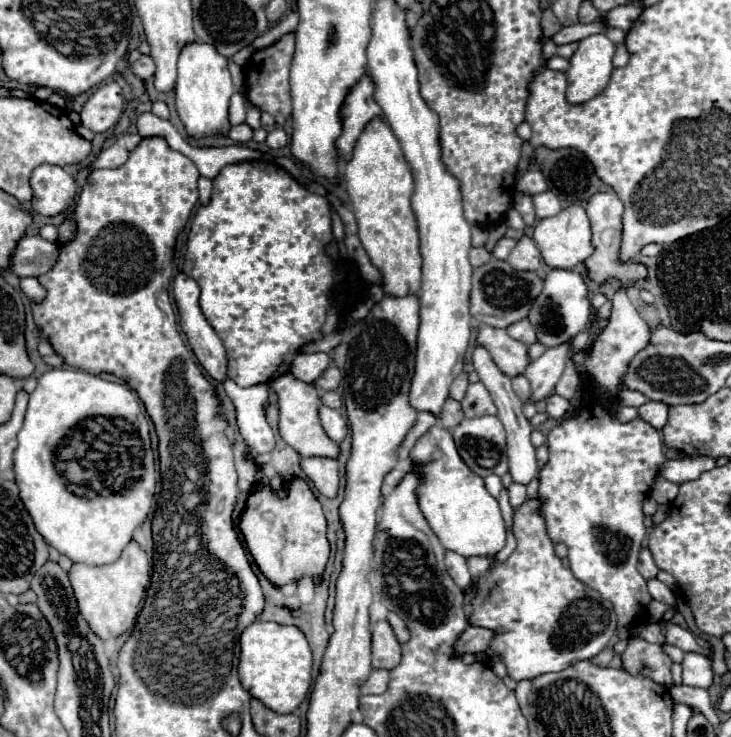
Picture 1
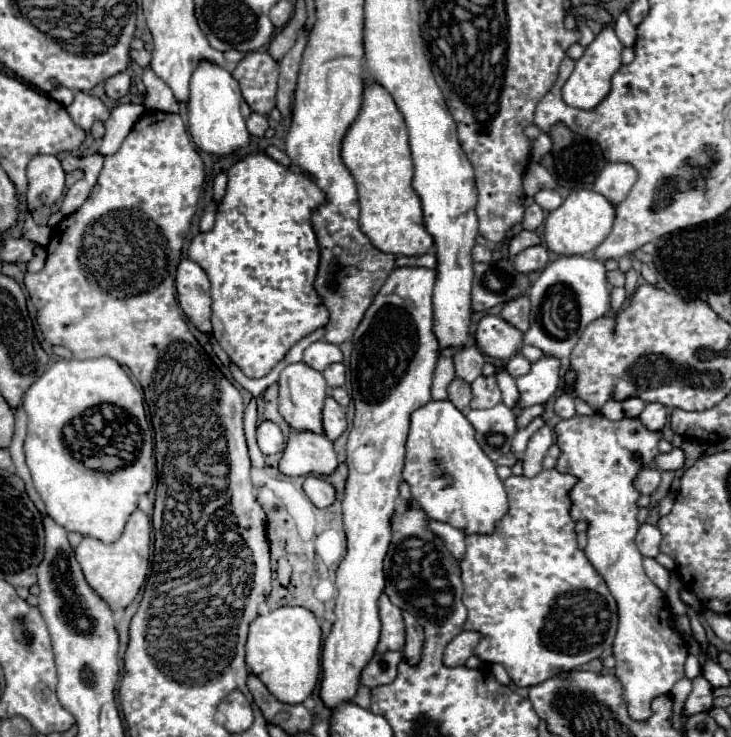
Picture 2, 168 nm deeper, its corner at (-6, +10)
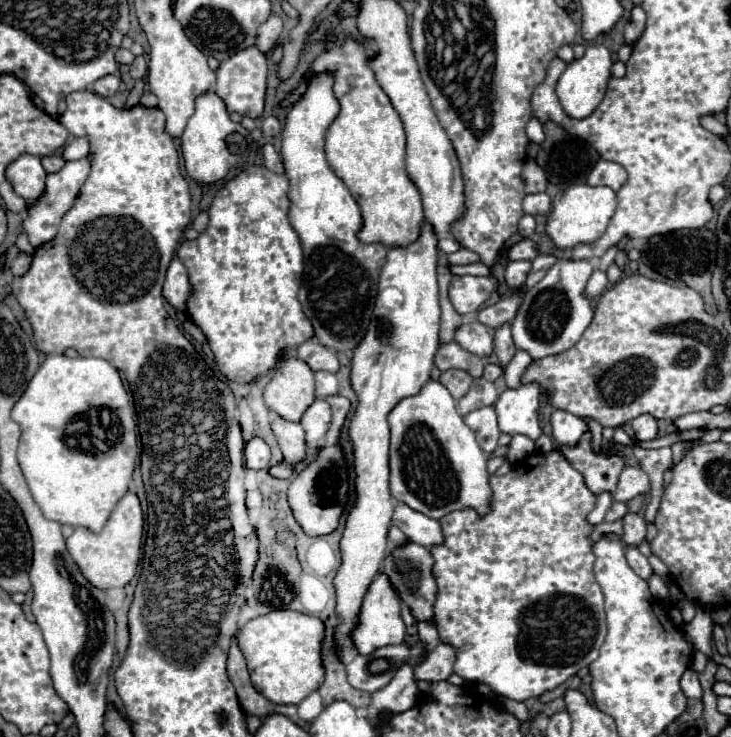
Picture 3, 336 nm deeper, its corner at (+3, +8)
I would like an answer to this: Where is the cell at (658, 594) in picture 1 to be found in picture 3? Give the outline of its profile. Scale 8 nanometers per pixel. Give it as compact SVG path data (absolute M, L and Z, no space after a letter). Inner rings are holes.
M625 547L625 555L627 555L629 567L631 567L637 575L641 575L641 579L647 581L647 579L653 575L653 569L651 569L647 557L643 557L637 547Z

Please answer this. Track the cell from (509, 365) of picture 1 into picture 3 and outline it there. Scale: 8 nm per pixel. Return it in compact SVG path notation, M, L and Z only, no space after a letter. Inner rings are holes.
M471 321L471 323L465 323L457 329L455 341L463 349L467 349L469 353L475 353L479 357L487 357L493 353L493 335L495 335L493 329L485 327L483 323Z

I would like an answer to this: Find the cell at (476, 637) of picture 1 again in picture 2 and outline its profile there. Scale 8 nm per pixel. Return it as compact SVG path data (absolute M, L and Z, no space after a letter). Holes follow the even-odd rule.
M462 631L458 637L454 637L446 649L444 649L444 665L446 667L458 667L464 665L466 659L472 655L474 647L478 645L480 635L474 631Z

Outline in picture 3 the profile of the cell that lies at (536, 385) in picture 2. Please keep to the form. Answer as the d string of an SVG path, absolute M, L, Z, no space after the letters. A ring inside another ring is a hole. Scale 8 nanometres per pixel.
M531 381L517 389L507 389L499 395L497 403L493 405L499 419L499 429L503 433L515 435L525 433L533 441L539 439L542 429L539 427L539 383Z

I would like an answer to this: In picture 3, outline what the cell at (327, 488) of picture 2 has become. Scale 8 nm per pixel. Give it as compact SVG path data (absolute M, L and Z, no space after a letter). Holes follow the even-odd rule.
M331 395L327 399L327 403L333 409L333 421L331 421L331 427L329 427L325 443L323 443L325 447L319 451L317 461L311 461L295 477L295 481L289 485L289 491L287 491L289 505L291 505L293 513L295 513L295 519L299 521L303 531L307 535L311 535L311 537L327 535L327 533L331 533L339 525L339 517L341 517L343 507L347 503L347 489L349 489L347 467L345 467L345 459L341 455L341 449L337 445L337 437L339 437L339 431L343 427L343 421L347 417L347 411L349 411L351 403L349 403L349 399L345 399L341 395Z

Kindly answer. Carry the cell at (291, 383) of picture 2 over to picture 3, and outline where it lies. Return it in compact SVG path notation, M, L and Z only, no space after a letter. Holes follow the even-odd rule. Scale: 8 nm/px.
M287 357L281 367L275 371L273 379L263 391L265 405L275 411L279 417L289 421L301 421L301 415L307 411L307 407L315 401L315 373L309 369L309 365L297 357Z

